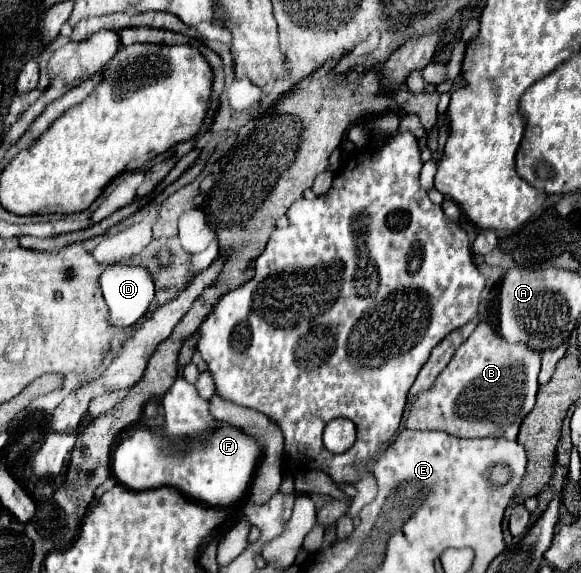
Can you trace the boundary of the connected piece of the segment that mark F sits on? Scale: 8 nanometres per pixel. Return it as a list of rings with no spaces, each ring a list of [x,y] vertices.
[[[179,376],[173,386],[167,390],[167,394],[162,397],[161,405],[165,410],[165,426],[159,432],[133,432],[129,438],[125,438],[115,454],[113,454],[113,476],[117,482],[133,492],[143,492],[143,490],[155,490],[161,486],[171,486],[179,490],[183,496],[187,496],[193,502],[227,510],[239,504],[245,496],[247,490],[251,488],[253,474],[259,468],[259,462],[263,458],[263,444],[257,436],[247,434],[241,426],[221,422],[217,420],[211,410],[209,410],[209,400],[203,400],[197,392],[197,386],[187,382],[183,376]]]

